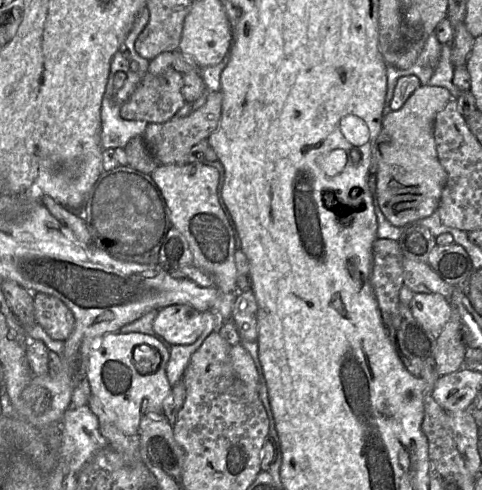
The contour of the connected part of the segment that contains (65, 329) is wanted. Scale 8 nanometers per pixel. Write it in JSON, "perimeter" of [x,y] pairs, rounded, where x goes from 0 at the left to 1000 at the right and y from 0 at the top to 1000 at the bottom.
{"perimeter":[[[83,596],[66,600],[75,663],[112,694],[139,694],[156,663],[149,635],[112,604]]]}

